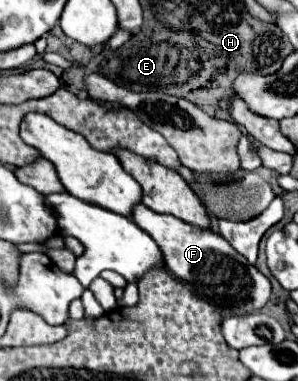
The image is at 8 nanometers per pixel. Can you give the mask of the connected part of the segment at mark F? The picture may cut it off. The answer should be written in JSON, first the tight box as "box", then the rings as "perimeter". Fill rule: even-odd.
{"box":[133,205,271,315],"perimeter":[[[137,205],[133,209],[133,221],[161,247],[167,269],[177,279],[189,283],[209,303],[215,303],[229,315],[247,315],[265,307],[271,295],[269,279],[243,255],[235,253],[235,249],[231,249],[231,245],[219,237],[219,233],[199,229],[173,215],[153,213],[145,205]]]}

